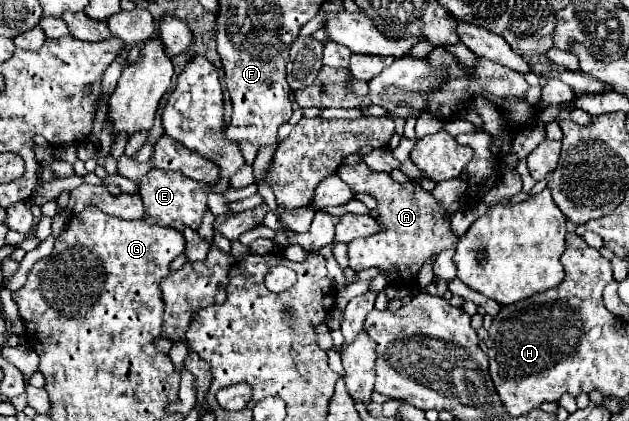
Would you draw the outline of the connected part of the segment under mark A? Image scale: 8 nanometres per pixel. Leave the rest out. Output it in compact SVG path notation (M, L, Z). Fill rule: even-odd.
M364 162L340 166L338 176L352 190L370 194L378 200L378 222L384 226L382 232L370 238L356 238L348 244L350 268L366 270L376 266L382 272L390 272L392 282L404 282L414 278L428 258L440 254L444 248L450 248L456 242L456 236L450 230L450 220L444 216L444 208L418 182L398 184L390 178L390 174L374 172Z

